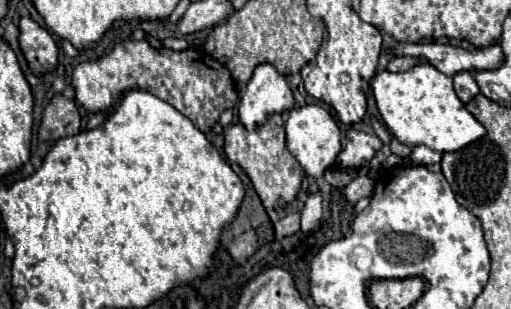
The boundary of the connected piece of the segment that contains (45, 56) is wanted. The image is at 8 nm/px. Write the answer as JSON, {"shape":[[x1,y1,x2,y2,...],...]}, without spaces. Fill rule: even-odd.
{"shape":[[23,17,19,23,19,47,35,75,43,75,57,67,59,49,53,37,31,17]]}

